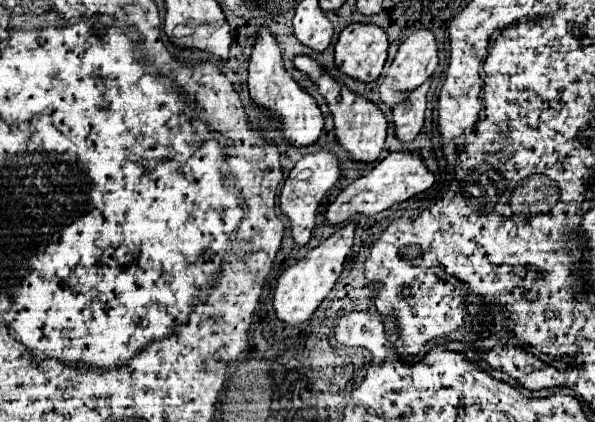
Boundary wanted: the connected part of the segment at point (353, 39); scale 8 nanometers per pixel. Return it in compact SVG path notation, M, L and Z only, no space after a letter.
M351 24L339 34L335 66L359 82L373 82L383 70L387 48L389 42L383 28L375 24Z

